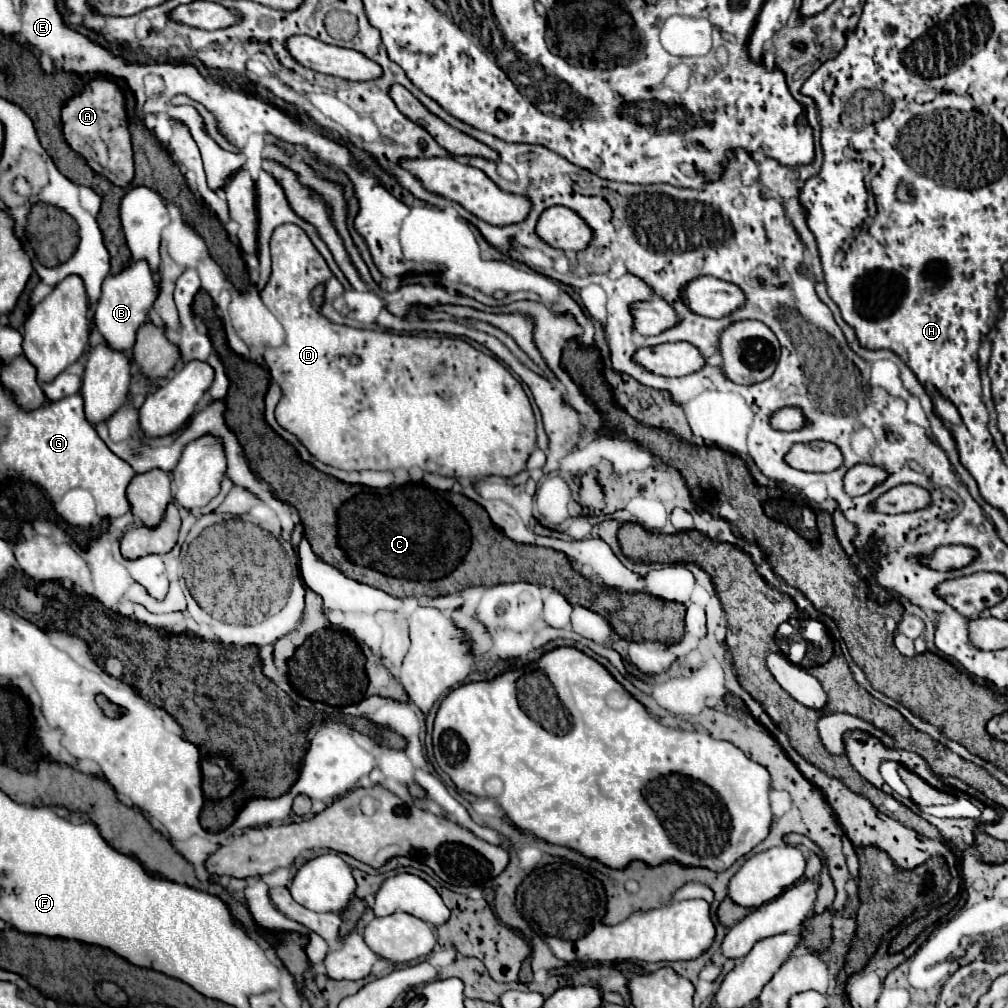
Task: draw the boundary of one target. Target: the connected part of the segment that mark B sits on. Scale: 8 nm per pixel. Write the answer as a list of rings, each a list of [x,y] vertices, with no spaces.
[[[146,259],[132,261],[130,267],[120,271],[118,275],[108,275],[102,285],[102,295],[98,299],[94,321],[98,331],[104,335],[106,343],[116,351],[128,351],[136,343],[136,331],[148,319],[148,311],[152,309],[156,297],[160,293],[158,273],[148,265]]]

